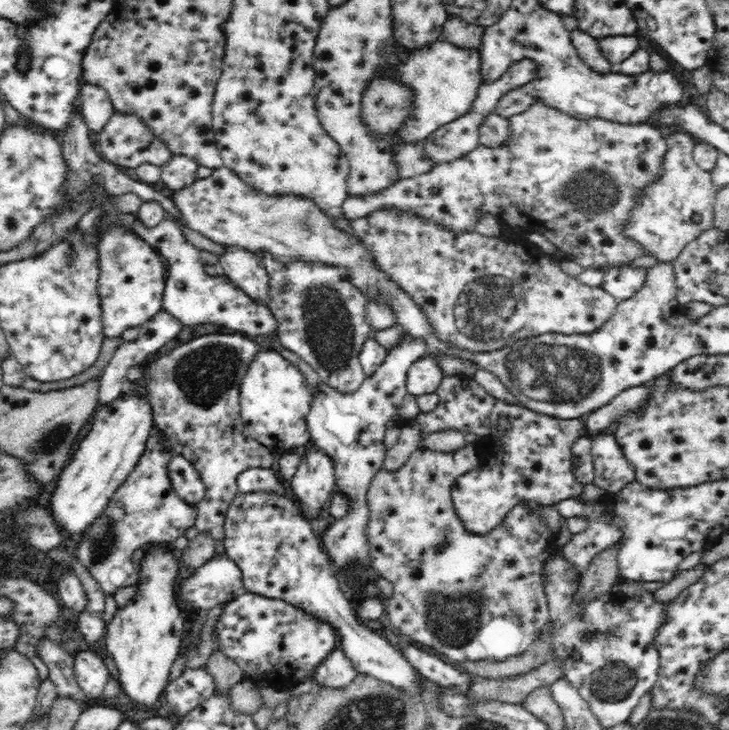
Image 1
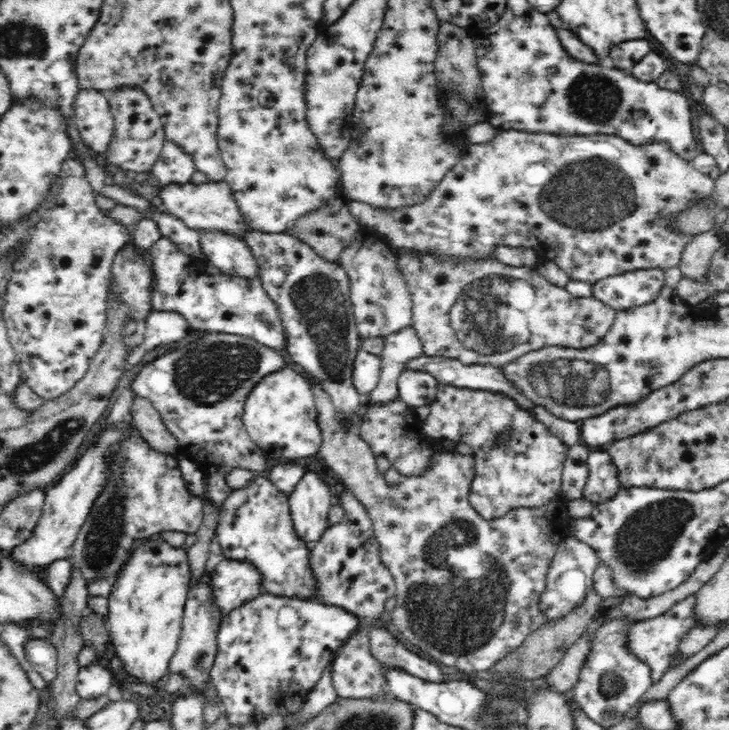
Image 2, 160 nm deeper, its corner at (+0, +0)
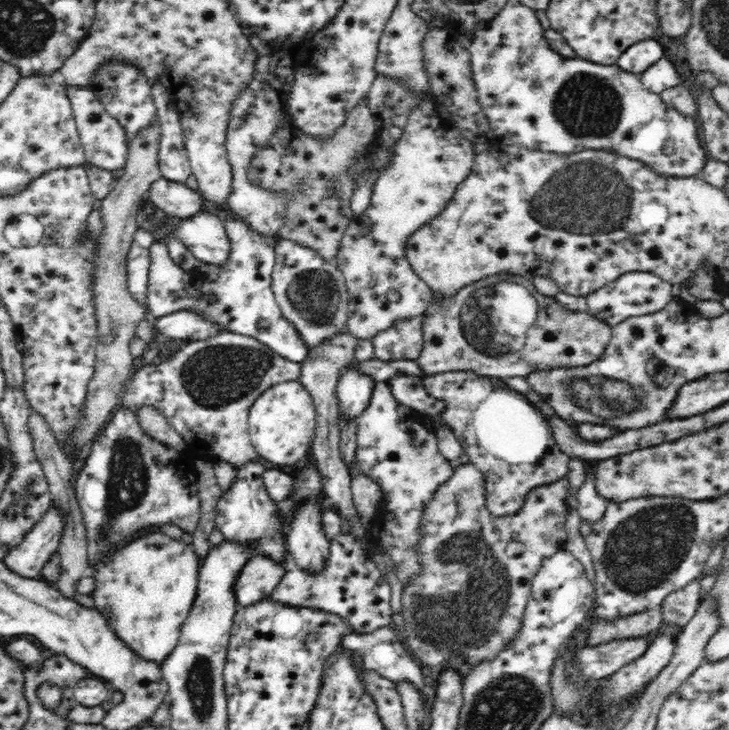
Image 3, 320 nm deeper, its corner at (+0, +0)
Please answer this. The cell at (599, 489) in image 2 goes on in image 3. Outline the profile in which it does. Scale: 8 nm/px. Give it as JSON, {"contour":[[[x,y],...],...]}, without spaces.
{"contour":[[[588,474],[577,492],[577,512],[581,522],[594,525],[604,518],[609,502],[594,490],[594,474]]]}

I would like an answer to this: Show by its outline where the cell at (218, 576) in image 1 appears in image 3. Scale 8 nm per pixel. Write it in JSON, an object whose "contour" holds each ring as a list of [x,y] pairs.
{"contour":[[[261,555],[252,557],[252,560],[244,565],[235,584],[238,606],[245,607],[262,598],[269,598],[289,568],[290,565],[282,560],[273,560]]]}

